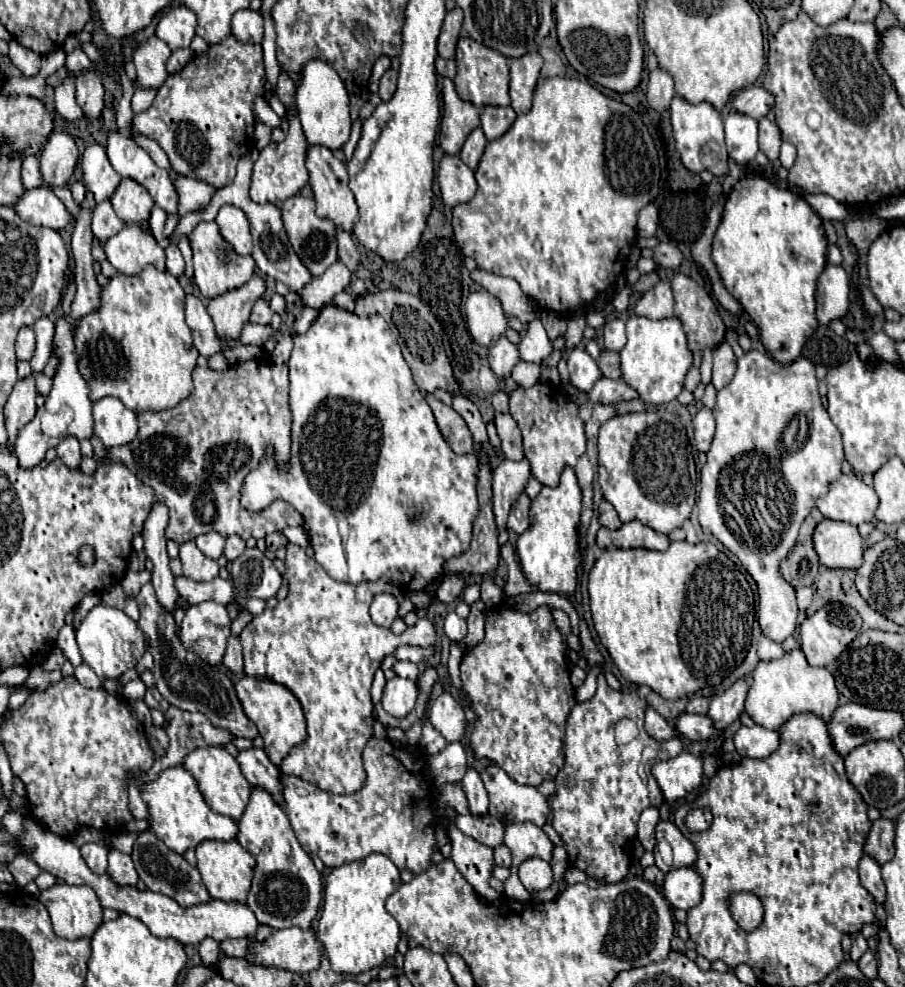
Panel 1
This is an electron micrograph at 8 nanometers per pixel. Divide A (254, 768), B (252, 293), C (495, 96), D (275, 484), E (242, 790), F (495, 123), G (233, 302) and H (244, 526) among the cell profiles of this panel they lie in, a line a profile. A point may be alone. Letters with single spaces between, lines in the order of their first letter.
A
B G
C
D
E
F
H

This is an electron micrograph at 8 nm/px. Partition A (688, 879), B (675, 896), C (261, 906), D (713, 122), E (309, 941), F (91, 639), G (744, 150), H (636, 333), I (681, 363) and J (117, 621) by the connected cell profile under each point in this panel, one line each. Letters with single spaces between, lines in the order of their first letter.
A B
C
D
E
F J
G
H I

